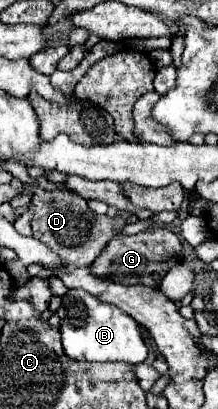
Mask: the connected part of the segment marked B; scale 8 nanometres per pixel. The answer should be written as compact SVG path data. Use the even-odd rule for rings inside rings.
M69 290L61 298L57 310L61 318L61 340L65 354L73 360L87 362L133 362L139 364L147 358L149 350L141 338L141 328L133 318L127 318L117 306L103 304L85 290Z

